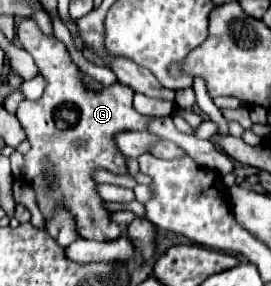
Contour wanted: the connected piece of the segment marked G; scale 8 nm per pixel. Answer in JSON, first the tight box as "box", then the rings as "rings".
{"box":[16,18,148,242],"rings":[[[32,18],[22,20],[18,26],[18,42],[20,46],[34,58],[34,64],[38,68],[38,76],[46,80],[46,88],[42,98],[38,100],[22,100],[16,118],[20,120],[22,128],[26,130],[28,140],[32,140],[32,150],[24,154],[24,180],[34,188],[36,192],[36,202],[40,212],[44,214],[46,220],[50,220],[58,208],[64,208],[72,214],[76,222],[76,232],[84,240],[98,240],[98,242],[112,242],[122,236],[122,228],[114,222],[110,222],[110,214],[104,210],[104,202],[96,194],[96,182],[92,180],[92,170],[96,168],[106,168],[114,174],[126,174],[126,164],[124,156],[116,150],[114,146],[114,134],[120,130],[146,130],[148,116],[138,114],[132,108],[132,96],[134,92],[130,86],[114,84],[110,88],[104,88],[102,92],[86,92],[82,82],[80,82],[80,70],[66,58],[66,48],[60,40],[56,38],[46,38],[40,30],[38,24]]]}

